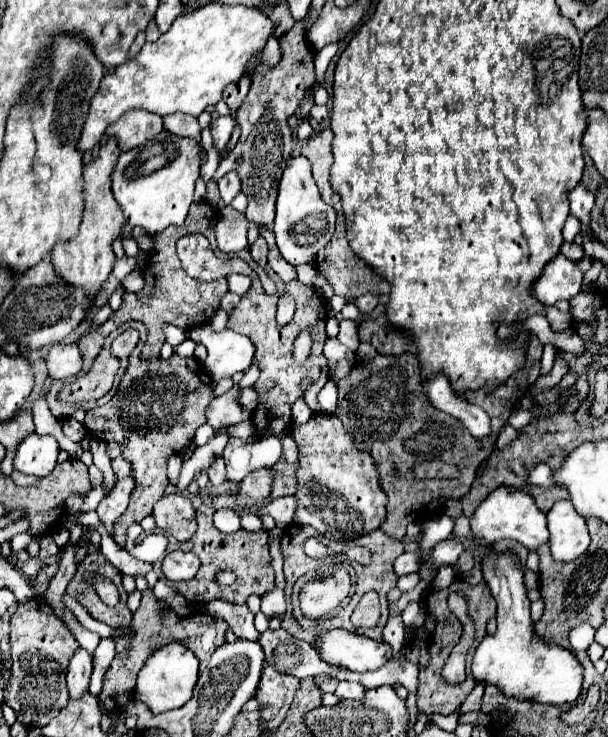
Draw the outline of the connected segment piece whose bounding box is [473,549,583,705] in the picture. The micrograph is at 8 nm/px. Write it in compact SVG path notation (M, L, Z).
M491 549L491 555L487 559L481 561L481 571L483 571L483 579L491 589L493 599L497 601L497 633L493 637L485 637L481 641L481 645L475 651L473 657L473 675L477 679L477 683L485 681L487 685L497 685L505 691L505 695L515 695L519 699L535 699L539 703L551 703L551 705L561 705L561 703L573 703L579 693L581 693L581 685L583 685L583 669L579 665L579 661L575 659L573 653L569 653L563 647L557 645L547 645L541 639L535 637L533 633L533 625L531 625L531 613L529 613L529 597L527 597L527 585L525 585L525 567L519 559L517 553L513 551L501 551L497 553L495 549Z

